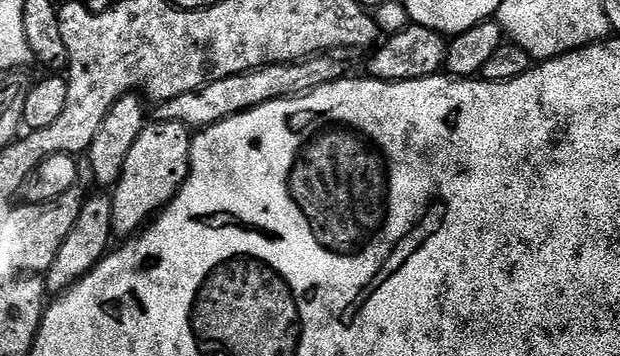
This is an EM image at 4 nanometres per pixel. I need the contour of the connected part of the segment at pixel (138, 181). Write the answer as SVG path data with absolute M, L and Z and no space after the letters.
M153 121L146 124L139 139L135 139L135 147L131 147L127 155L121 177L111 189L113 232L118 238L125 239L136 234L150 218L160 214L185 186L185 181L189 178L192 146L193 137L188 125L174 121Z

